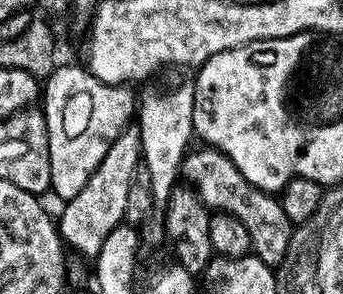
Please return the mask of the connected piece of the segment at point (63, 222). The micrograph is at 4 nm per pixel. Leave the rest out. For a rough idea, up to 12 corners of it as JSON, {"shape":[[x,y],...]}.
{"shape":[[131,124],[57,215],[65,245],[90,260],[123,225],[142,159]]}

